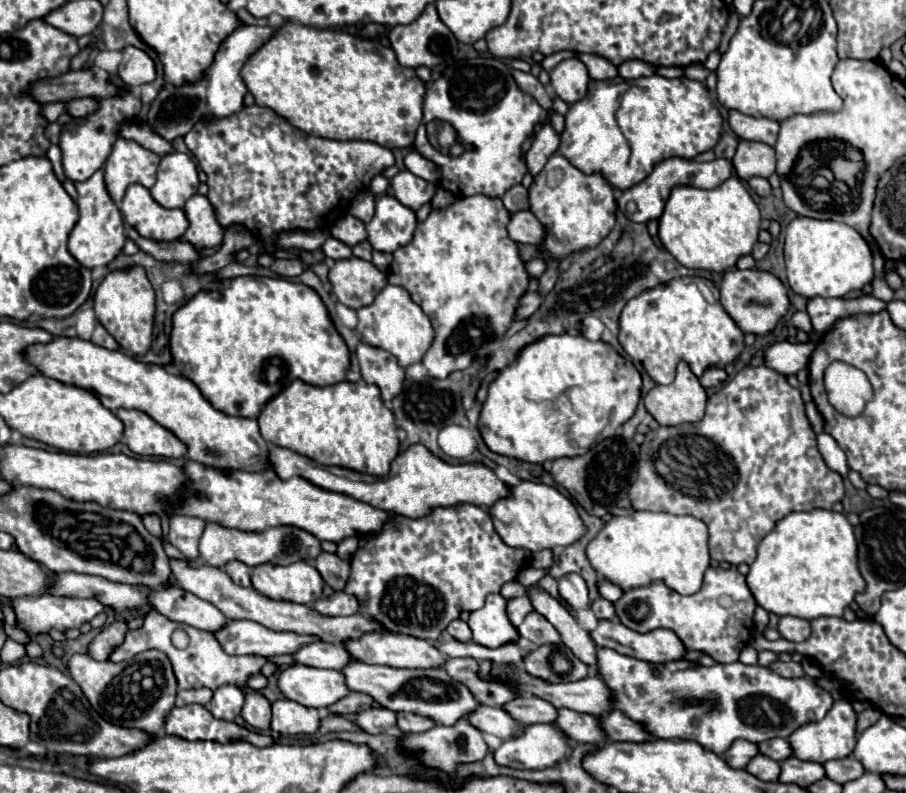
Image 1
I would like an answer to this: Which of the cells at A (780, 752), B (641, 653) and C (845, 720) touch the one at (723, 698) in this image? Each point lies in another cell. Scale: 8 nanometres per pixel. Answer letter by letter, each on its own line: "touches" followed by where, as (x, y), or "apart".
A: touches (771, 738)
B: touches (637, 657)
C: touches (811, 721)

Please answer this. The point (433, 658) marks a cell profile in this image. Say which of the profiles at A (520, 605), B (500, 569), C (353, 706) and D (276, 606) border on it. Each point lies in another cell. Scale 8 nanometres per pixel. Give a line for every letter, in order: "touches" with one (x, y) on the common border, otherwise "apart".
A: apart
B: touches (410, 635)
C: apart
D: touches (363, 633)

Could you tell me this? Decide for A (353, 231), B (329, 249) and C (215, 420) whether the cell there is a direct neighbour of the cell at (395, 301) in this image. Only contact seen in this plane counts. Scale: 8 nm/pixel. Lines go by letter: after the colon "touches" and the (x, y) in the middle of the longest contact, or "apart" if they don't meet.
A: apart
B: apart
C: apart

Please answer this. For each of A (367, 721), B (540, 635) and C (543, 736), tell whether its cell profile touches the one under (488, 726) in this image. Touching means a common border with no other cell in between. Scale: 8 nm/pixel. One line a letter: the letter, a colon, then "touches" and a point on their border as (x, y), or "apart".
A: apart
B: apart
C: touches (509, 738)

